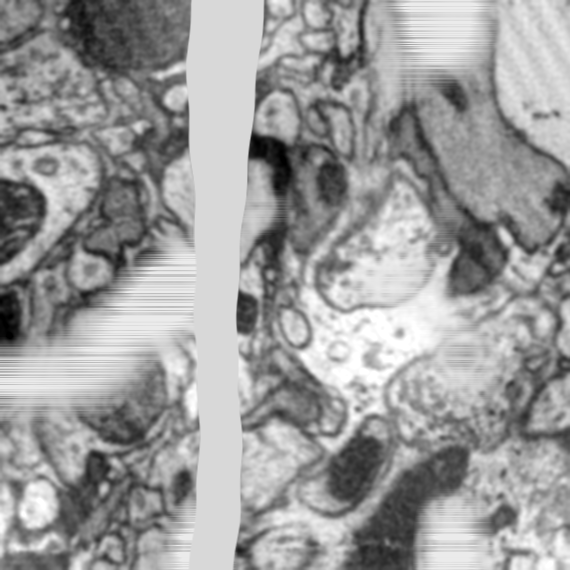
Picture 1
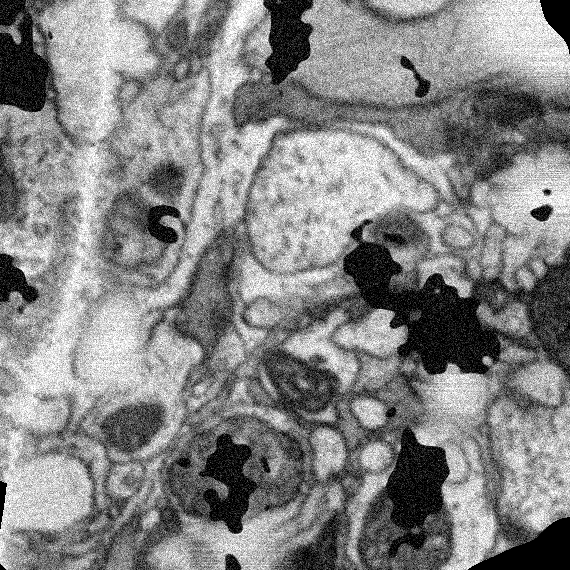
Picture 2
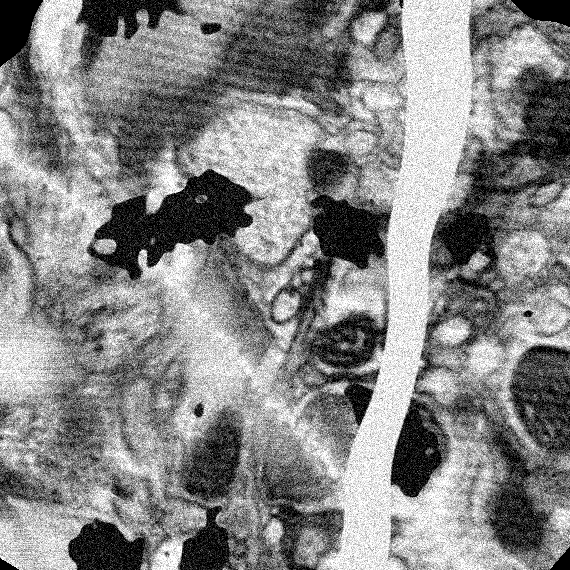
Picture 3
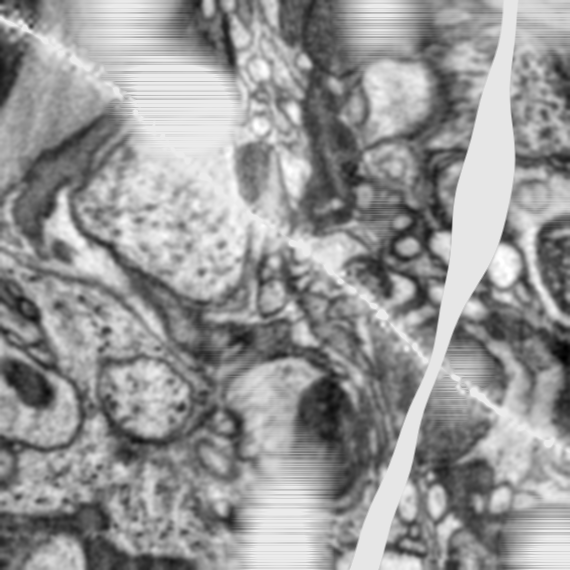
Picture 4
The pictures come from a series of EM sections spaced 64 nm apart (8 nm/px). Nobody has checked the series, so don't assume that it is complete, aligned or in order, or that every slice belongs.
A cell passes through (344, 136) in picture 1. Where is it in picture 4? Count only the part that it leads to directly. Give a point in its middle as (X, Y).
(168, 204)

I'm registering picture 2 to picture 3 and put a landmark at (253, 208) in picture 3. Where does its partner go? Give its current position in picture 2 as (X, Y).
(289, 213)

